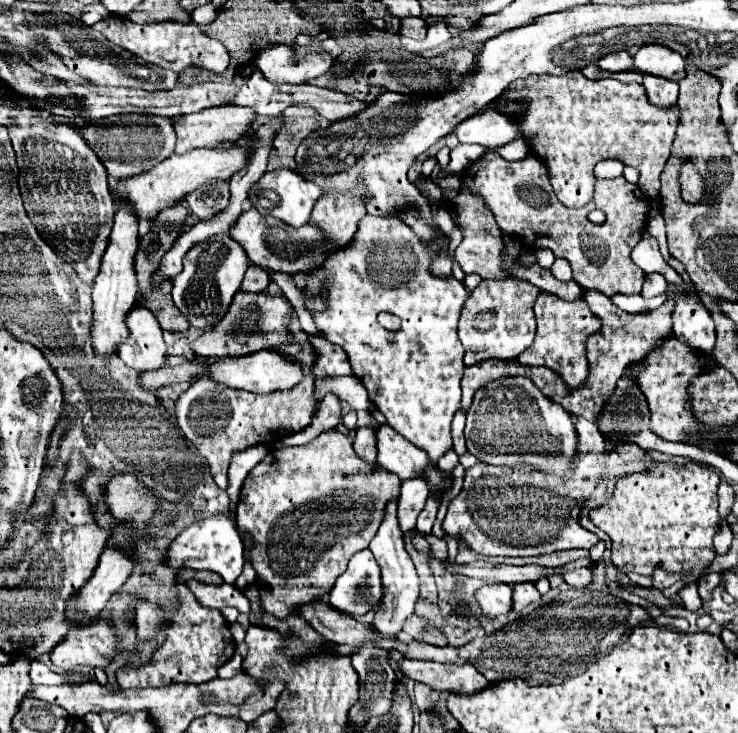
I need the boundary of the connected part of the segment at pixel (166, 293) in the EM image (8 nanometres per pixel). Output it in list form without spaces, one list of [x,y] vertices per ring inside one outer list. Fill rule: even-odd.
[[[166,280],[166,284],[160,284],[158,288],[148,286],[148,290],[140,290],[138,304],[148,308],[158,318],[162,330],[184,332],[184,330],[188,330],[190,324],[188,324],[186,316],[182,316],[182,312],[178,312],[176,304],[172,302],[170,288],[172,288],[170,280]]]

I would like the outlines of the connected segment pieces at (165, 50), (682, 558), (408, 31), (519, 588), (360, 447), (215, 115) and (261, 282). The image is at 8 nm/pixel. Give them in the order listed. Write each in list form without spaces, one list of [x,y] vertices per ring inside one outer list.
[[[106,16],[94,28],[100,30],[112,44],[128,50],[130,54],[142,58],[144,62],[158,64],[158,66],[166,64],[166,68],[174,70],[176,74],[180,74],[188,66],[208,68],[216,74],[222,74],[230,62],[228,48],[220,40],[206,36],[198,28],[196,22],[182,24],[182,22],[168,20],[168,22],[158,22],[158,24],[136,24],[122,16]]]
[[[656,464],[648,472],[618,478],[612,498],[602,506],[592,508],[588,518],[610,536],[612,564],[620,572],[650,576],[654,568],[660,566],[666,572],[682,574],[686,582],[696,582],[714,560],[712,538],[720,528],[716,496],[718,482],[720,476],[716,470],[706,470],[700,464],[674,468],[668,464]]]
[[[404,18],[400,22],[402,22],[402,28],[400,28],[402,36],[414,38],[414,40],[426,38],[426,22],[422,18]]]
[[[522,582],[522,584],[514,584],[514,608],[518,612],[522,612],[528,604],[540,600],[538,590],[534,588],[532,582]]]
[[[374,426],[368,428],[356,428],[356,438],[354,438],[354,450],[356,454],[366,460],[366,462],[376,462],[376,440],[374,440]]]
[[[234,104],[214,106],[214,108],[206,108],[202,112],[196,112],[196,114],[180,116],[180,120],[174,124],[174,130],[178,136],[174,152],[184,154],[194,148],[216,148],[226,142],[236,142],[242,136],[246,136],[246,132],[250,132],[256,116],[258,114],[252,108],[242,108],[242,106],[234,106]]]
[[[250,266],[246,276],[244,276],[244,282],[242,282],[242,290],[244,292],[262,292],[266,290],[268,286],[268,272],[262,270],[262,268],[256,268],[256,266]]]

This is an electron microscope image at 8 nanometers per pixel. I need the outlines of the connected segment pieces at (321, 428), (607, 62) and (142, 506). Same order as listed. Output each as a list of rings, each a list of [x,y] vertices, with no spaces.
[[[326,394],[324,400],[318,406],[318,412],[316,412],[312,424],[306,430],[298,432],[298,434],[290,434],[290,436],[284,436],[282,440],[276,440],[274,448],[308,444],[310,440],[314,440],[322,432],[328,432],[328,430],[336,428],[338,422],[340,422],[340,402],[338,402],[338,398],[334,394]]]
[[[626,50],[606,54],[606,58],[598,60],[598,68],[608,70],[608,72],[618,72],[618,70],[624,70],[624,68],[632,68],[632,56]]]
[[[114,474],[108,482],[110,512],[120,518],[132,518],[134,524],[144,526],[158,504],[158,496],[148,494],[132,474]]]

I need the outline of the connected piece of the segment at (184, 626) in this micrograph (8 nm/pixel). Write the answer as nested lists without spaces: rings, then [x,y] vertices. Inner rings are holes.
[[[182,570],[178,574],[176,582],[176,590],[180,594],[180,610],[174,616],[172,624],[162,626],[158,618],[162,618],[162,612],[148,602],[138,600],[136,602],[136,630],[140,638],[150,638],[158,628],[164,628],[168,632],[168,640],[166,644],[152,656],[152,662],[148,662],[146,666],[140,668],[120,668],[116,674],[118,686],[120,688],[144,688],[144,686],[166,686],[166,684],[178,684],[178,682],[206,682],[216,678],[216,670],[230,658],[230,654],[234,654],[236,646],[234,640],[230,636],[228,624],[222,618],[220,610],[210,610],[202,604],[198,604],[198,600],[194,598],[194,594],[186,588],[186,580],[196,578],[200,582],[206,584],[222,584],[220,576],[212,574],[212,572],[194,572],[194,570]]]

